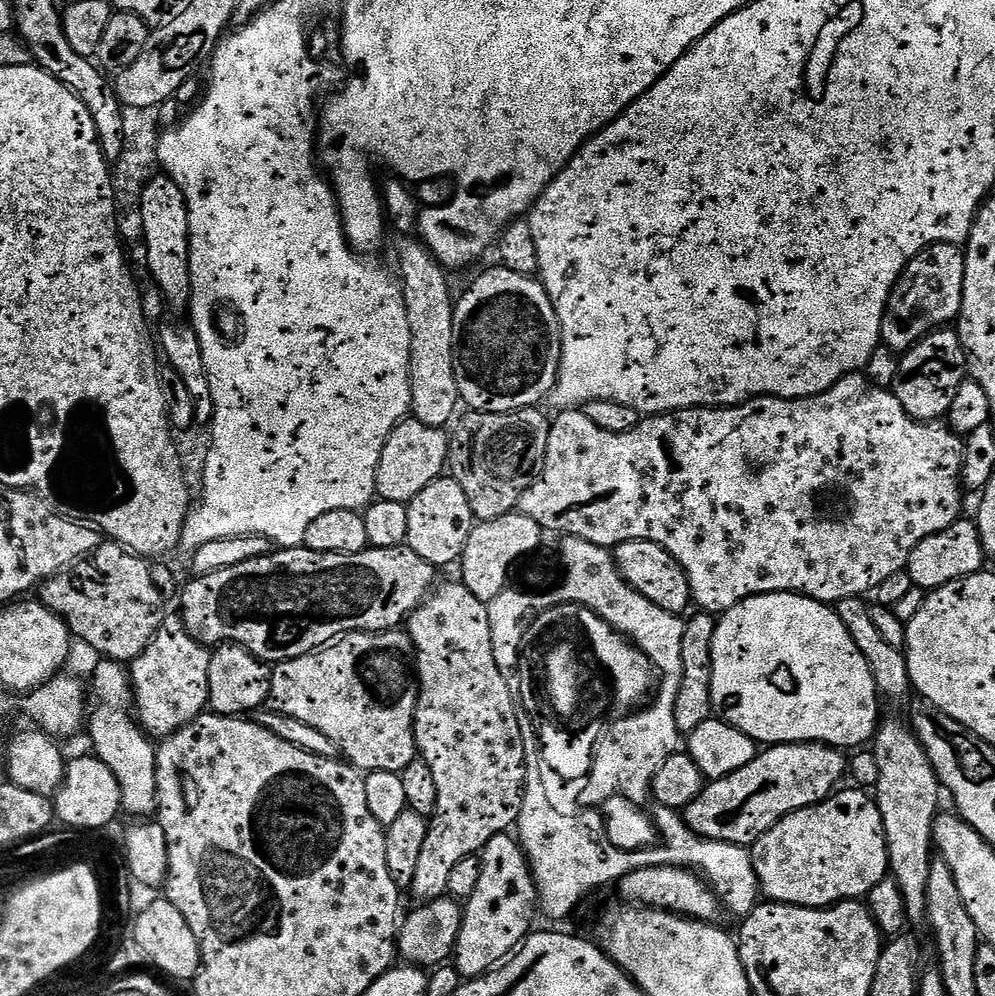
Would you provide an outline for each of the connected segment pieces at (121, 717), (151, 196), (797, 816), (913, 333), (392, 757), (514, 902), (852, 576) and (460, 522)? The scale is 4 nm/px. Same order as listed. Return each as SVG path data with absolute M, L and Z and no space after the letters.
M107 658L99 661L101 664L97 666L92 672L92 685L89 683L86 688L86 704L90 711L86 716L86 733L92 739L91 751L94 753L96 759L101 760L104 765L114 774L114 778L118 778L118 786L120 787L120 803L125 813L129 812L132 816L140 816L136 818L148 818L156 812L156 787L158 786L158 774L156 773L156 749L157 745L154 743L153 737L149 736L143 728L140 727L140 721L134 715L134 697L132 695L132 677L129 669L125 667L121 661L110 660Z
M163 174L153 175L141 191L140 208L144 238L142 247L143 259L148 262L148 272L156 283L164 300L180 312L192 302L192 283L190 282L190 222L188 207L184 201L184 192L178 190L173 180Z
M845 787L809 808L786 814L762 838L751 845L752 865L760 883L761 893L777 904L793 904L803 908L831 908L842 900L860 900L867 897L878 882L889 875L888 847L882 826L882 814L875 799L859 787Z
M931 244L909 262L904 275L892 288L884 311L880 331L883 347L903 354L923 336L951 325L959 317L964 293L964 257L957 245Z
M393 630L391 632L350 632L347 636L341 636L339 640L305 656L299 656L293 660L283 660L271 669L270 694L268 699L275 711L286 714L290 718L298 718L298 722L306 722L306 726L314 726L314 730L322 730L330 742L334 742L337 753L353 768L361 773L370 772L403 772L410 762L417 759L416 735L416 705L420 703L420 689L417 677L414 675L414 649L412 639L407 631Z
M515 835L490 838L479 857L482 875L474 894L463 905L454 953L454 963L464 978L483 976L505 963L529 935L533 927L532 911L535 913L538 908L536 881Z
M853 374L851 376L843 376L834 386L830 386L830 390L820 392L816 396L807 396L806 398L798 398L797 400L783 400L781 396L758 396L750 400L745 400L743 404L733 404L731 406L701 406L698 408L683 408L677 412L662 412L659 416L648 416L641 419L640 425L634 430L626 430L622 434L611 433L610 430L604 430L602 426L598 426L595 422L590 422L590 418L586 418L583 410L560 410L555 413L554 419L551 421L552 429L550 430L550 438L546 442L546 462L544 468L540 471L539 478L530 486L530 490L526 490L526 494L522 494L518 511L524 516L534 518L534 522L540 524L541 529L552 532L561 532L561 537L577 536L586 542L594 542L598 547L605 550L615 549L616 545L622 542L630 542L631 540L645 540L646 542L654 542L658 546L662 546L671 554L678 562L678 566L682 566L682 570L686 570L686 578L690 582L690 590L692 591L692 604L697 609L711 612L713 614L723 614L731 610L735 604L741 604L746 598L751 596L761 596L762 594L770 594L771 592L793 592L799 596L809 596L811 600L818 600L821 604L835 606L839 600L851 600L855 598L867 597L875 588L882 586L882 582L886 582L886 578L890 578L890 574L898 574L905 571L908 567L908 559L914 550L914 546L918 546L918 542L922 542L922 538L930 538L930 534L938 534L942 530L946 530L946 526L954 526L956 520L961 519L964 508L964 496L966 497L965 489L960 483L960 475L962 474L962 462L964 461L964 446L965 441L952 428L949 428L944 420L915 420L910 418L910 414L906 414L906 410L902 410L902 402L898 402L898 398L892 391L886 388L880 388L877 384L873 384L864 374Z
M445 474L439 480L430 482L418 498L408 503L406 514L406 546L418 554L418 558L426 558L426 562L444 570L447 564L455 565L466 550L466 542L474 527L474 517L470 498L466 498L466 490L451 475Z

